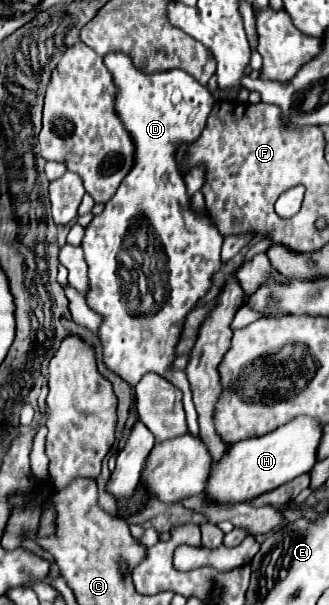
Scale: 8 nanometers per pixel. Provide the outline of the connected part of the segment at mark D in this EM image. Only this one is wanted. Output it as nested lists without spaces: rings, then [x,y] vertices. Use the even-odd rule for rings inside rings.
[[[108,53],[104,57],[104,65],[114,77],[114,85],[118,87],[116,95],[116,109],[130,131],[136,143],[136,163],[134,169],[122,179],[122,185],[114,193],[114,197],[106,203],[104,211],[92,219],[86,227],[86,235],[82,241],[84,257],[88,263],[88,281],[90,289],[86,293],[88,307],[102,315],[102,325],[98,327],[98,339],[102,343],[102,359],[104,365],[124,379],[128,385],[136,385],[142,375],[156,373],[170,379],[182,395],[182,405],[186,413],[188,431],[198,437],[198,415],[192,403],[192,391],[188,385],[186,373],[172,373],[172,363],[176,359],[176,345],[180,341],[180,333],[184,331],[186,315],[198,305],[198,301],[208,293],[212,287],[212,277],[220,269],[220,247],[222,237],[218,229],[210,223],[208,217],[196,215],[190,205],[190,197],[186,195],[186,185],[182,175],[176,167],[176,149],[182,143],[194,143],[214,107],[212,93],[194,81],[188,73],[174,69],[164,73],[144,75],[142,71],[134,69],[132,59],[124,53]]]

